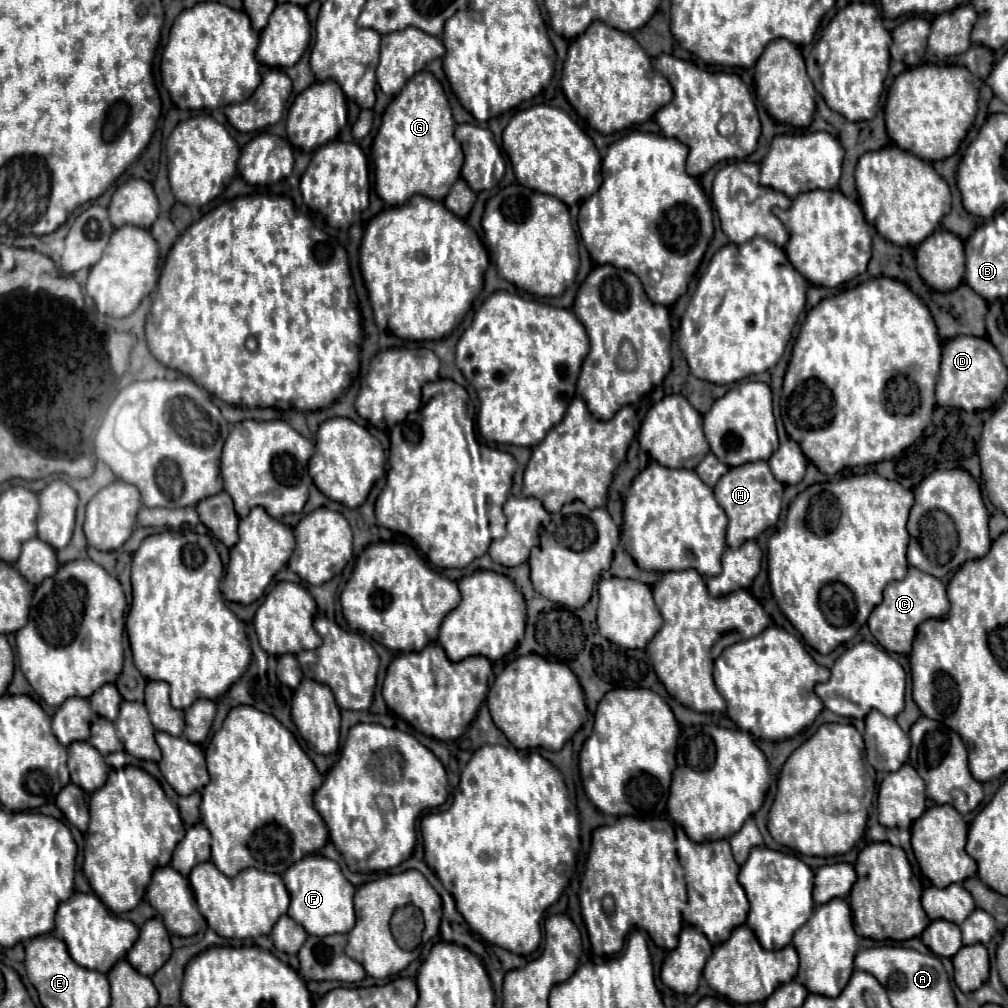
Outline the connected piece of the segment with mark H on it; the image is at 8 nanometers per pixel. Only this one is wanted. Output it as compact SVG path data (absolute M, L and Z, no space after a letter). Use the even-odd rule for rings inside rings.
M752 461L740 467L732 467L714 487L716 501L728 515L728 531L726 531L726 545L730 549L740 547L744 541L756 539L762 531L776 525L782 509L782 493L784 485L772 475L766 461Z

